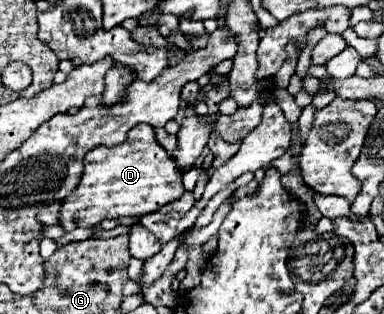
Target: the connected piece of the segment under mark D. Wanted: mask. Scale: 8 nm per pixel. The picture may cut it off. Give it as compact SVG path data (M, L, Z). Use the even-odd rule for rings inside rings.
M137 125L127 133L127 141L117 147L97 147L93 153L85 155L85 169L77 189L63 199L59 211L59 223L65 231L73 231L75 227L97 227L103 219L117 219L123 215L145 215L161 209L163 205L179 199L185 193L181 183L181 173L177 173L177 165L173 165L173 157L157 143L151 125Z

